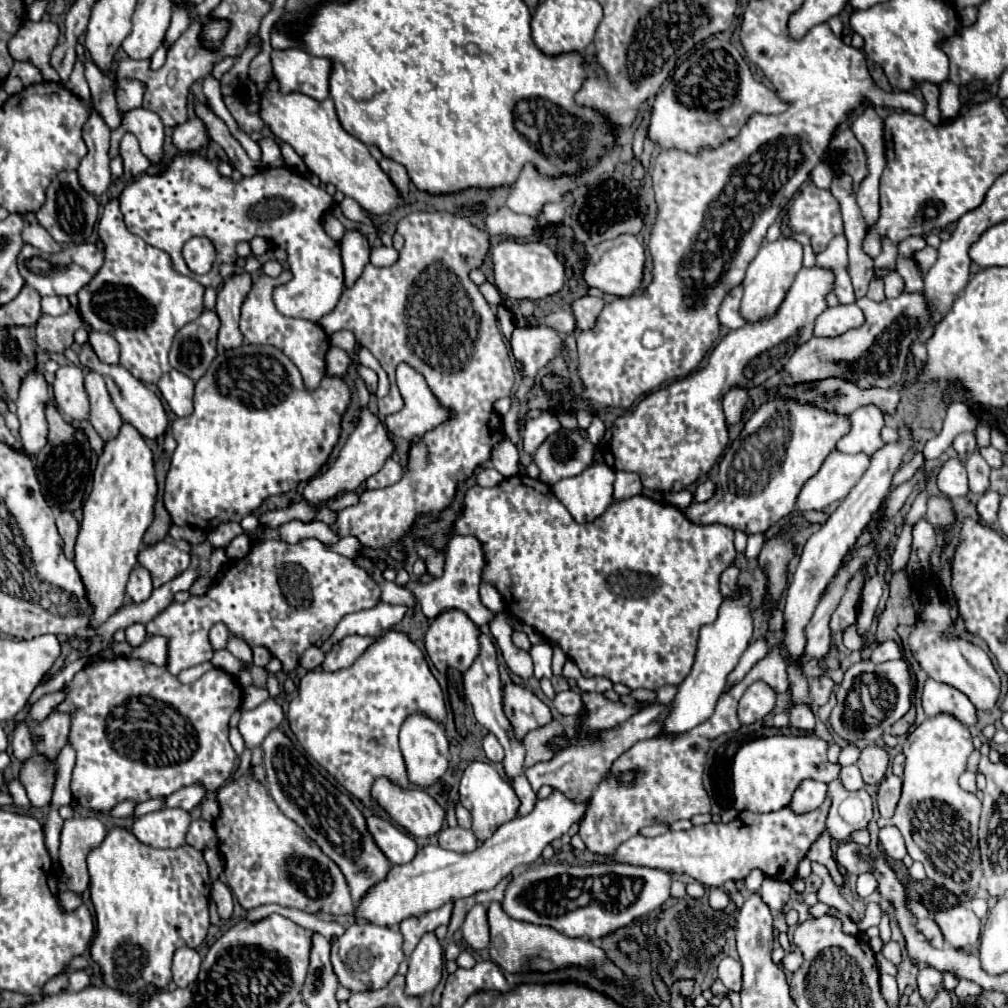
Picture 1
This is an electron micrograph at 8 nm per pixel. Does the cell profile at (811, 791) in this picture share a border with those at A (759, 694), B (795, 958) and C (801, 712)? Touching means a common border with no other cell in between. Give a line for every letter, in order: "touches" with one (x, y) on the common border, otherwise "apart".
A: apart
B: apart
C: apart

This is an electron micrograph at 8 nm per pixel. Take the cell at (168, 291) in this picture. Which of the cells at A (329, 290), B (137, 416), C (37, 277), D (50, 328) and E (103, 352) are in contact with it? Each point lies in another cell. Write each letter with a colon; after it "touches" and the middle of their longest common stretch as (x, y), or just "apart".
A: touches (156, 247)
B: touches (134, 376)
C: touches (94, 274)
D: touches (80, 316)
E: touches (112, 337)

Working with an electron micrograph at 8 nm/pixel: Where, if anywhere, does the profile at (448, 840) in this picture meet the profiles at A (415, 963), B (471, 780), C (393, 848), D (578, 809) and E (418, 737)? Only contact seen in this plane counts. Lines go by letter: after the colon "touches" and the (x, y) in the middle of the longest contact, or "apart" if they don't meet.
A: apart
B: touches (474, 835)
C: apart
D: touches (455, 851)
E: apart

